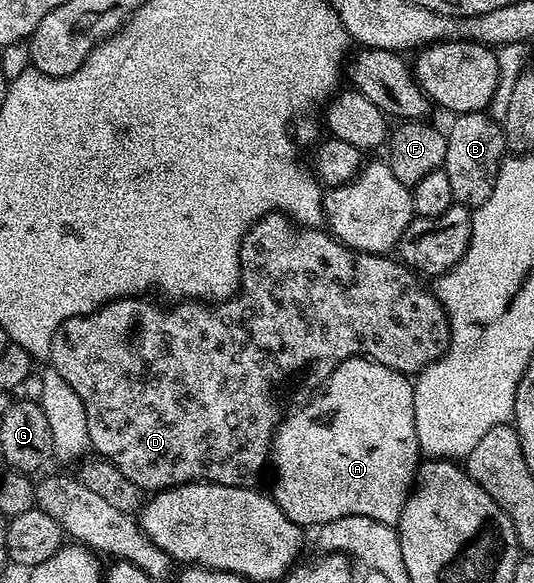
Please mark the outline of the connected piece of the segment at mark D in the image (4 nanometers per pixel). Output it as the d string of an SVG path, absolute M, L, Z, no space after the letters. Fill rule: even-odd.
M273 213L266 214L265 217L254 222L247 230L247 234L243 238L241 244L241 252L239 253L239 289L237 293L226 299L222 304L204 304L198 300L179 300L174 303L172 310L163 311L155 302L150 302L150 297L136 296L134 298L118 298L112 302L107 302L99 310L94 310L91 314L78 314L69 320L65 320L57 328L57 332L53 332L53 340L51 341L51 353L49 355L49 366L57 372L57 376L61 376L61 380L65 380L73 392L77 392L77 396L81 396L83 407L85 408L85 424L89 432L89 440L91 441L90 449L94 451L98 457L104 458L107 462L112 462L117 468L117 472L121 472L121 476L125 476L125 480L133 480L133 484L137 484L139 489L144 492L158 492L160 490L171 490L175 486L184 486L190 482L212 482L213 484L225 484L226 486L246 486L255 488L260 485L259 477L263 474L263 465L266 467L269 462L271 453L271 439L275 436L275 427L281 421L281 413L279 414L279 401L290 392L294 386L299 386L302 382L319 382L318 384L326 383L330 378L331 373L337 369L346 358L353 358L359 355L373 358L375 361L385 364L394 370L400 370L401 373L408 376L418 375L420 370L424 370L429 364L433 364L442 356L445 351L451 348L451 325L447 322L447 313L443 311L443 305L435 297L430 289L427 290L422 286L420 275L414 270L408 270L406 266L400 264L394 257L384 256L382 254L366 254L360 250L352 250L346 246L344 242L339 241L334 234L323 228L304 228L291 221L286 214Z

